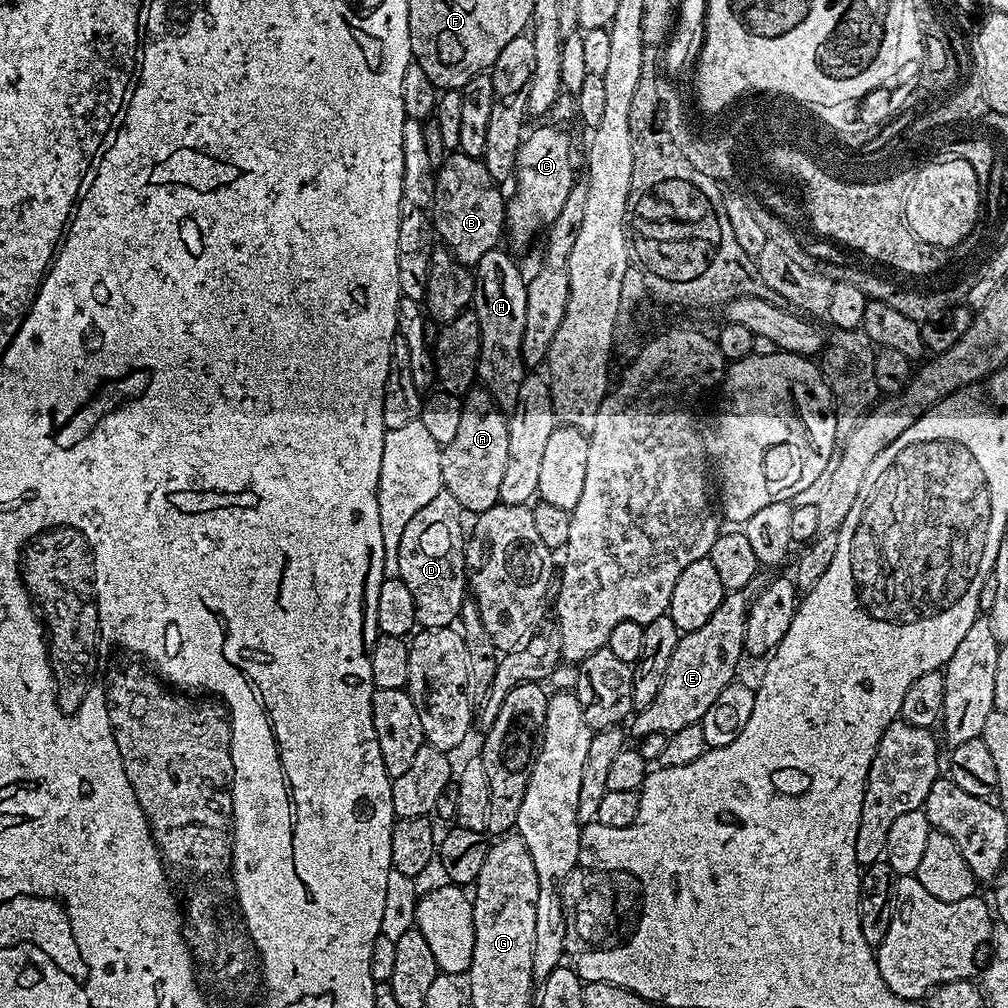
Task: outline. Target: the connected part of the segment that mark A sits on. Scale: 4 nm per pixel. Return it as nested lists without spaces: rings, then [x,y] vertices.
[[[473,386],[463,397],[462,422],[454,442],[443,445],[442,458],[443,491],[454,494],[464,507],[465,513],[479,514],[501,503],[499,490],[502,474],[506,471],[508,453],[508,422],[488,389]]]

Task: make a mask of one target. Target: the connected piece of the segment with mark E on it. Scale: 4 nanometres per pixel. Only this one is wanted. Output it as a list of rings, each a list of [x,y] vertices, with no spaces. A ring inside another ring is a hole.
[[[750,583],[742,590],[727,593],[718,610],[710,614],[710,619],[703,626],[681,635],[678,646],[674,646],[666,678],[662,678],[662,690],[658,690],[658,698],[631,717],[630,725],[636,738],[646,737],[651,732],[677,732],[682,730],[682,726],[699,724],[706,710],[710,710],[714,698],[718,698],[718,694],[722,694],[722,690],[726,690],[726,686],[737,679],[736,667],[740,664],[740,656],[745,655],[748,611],[756,601],[757,591],[757,585]]]

